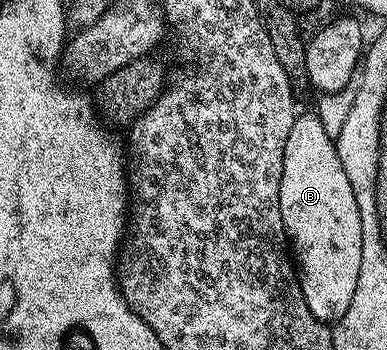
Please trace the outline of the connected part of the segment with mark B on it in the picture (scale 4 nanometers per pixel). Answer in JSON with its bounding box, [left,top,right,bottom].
[279,110,362,322]

